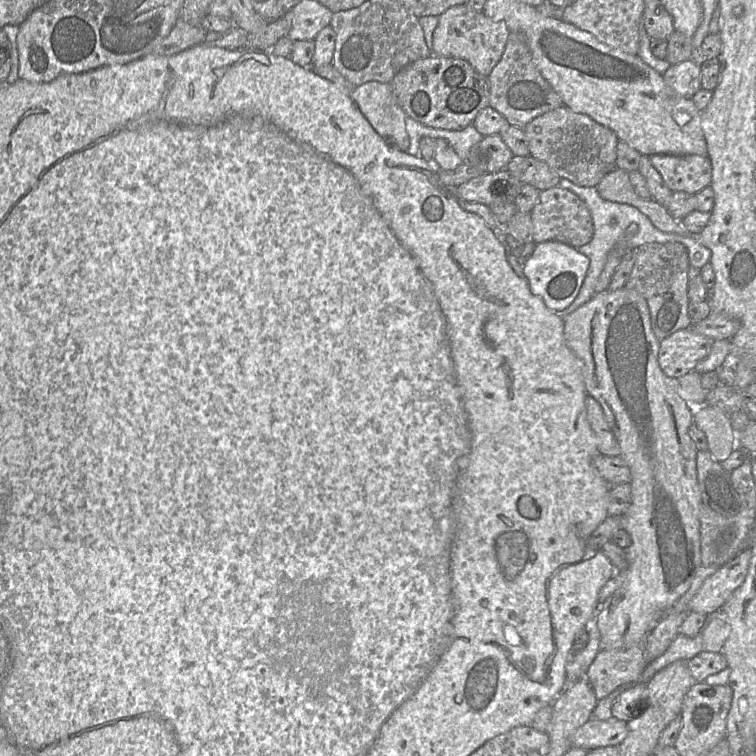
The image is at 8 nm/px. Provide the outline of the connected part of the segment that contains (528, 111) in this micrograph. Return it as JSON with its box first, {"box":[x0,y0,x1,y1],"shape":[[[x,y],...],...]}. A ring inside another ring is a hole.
{"box":[488,33,563,129],"shape":[[[510,33],[500,61],[488,75],[489,106],[512,126],[523,129],[536,117],[563,107],[563,100],[536,67],[527,40],[521,33]]]}

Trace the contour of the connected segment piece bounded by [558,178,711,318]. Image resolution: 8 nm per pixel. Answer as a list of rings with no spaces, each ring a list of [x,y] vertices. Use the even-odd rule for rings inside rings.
[[[560,178],[558,187],[571,191],[587,205],[590,210],[594,225],[594,234],[591,241],[577,248],[579,252],[587,256],[590,260],[586,277],[575,300],[564,311],[558,312],[559,316],[561,316],[562,318],[570,315],[577,308],[593,298],[593,296],[595,295],[595,285],[606,264],[609,252],[621,239],[625,237],[625,232],[631,224],[636,224],[638,227],[638,231],[634,236],[627,239],[627,250],[637,249],[641,245],[651,242],[675,243],[674,241],[680,242],[680,240],[686,239],[686,242],[693,245],[693,248],[688,248],[689,262],[691,263],[692,267],[701,268],[705,264],[710,262],[710,249],[697,242],[691,236],[662,232],[661,230],[657,229],[652,224],[651,220],[636,207],[628,204],[616,203],[605,200],[600,196],[596,187],[578,186],[571,181],[563,178]]]

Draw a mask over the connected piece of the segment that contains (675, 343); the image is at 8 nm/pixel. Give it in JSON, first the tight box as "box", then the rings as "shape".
{"box":[659,328,713,379],"shape":[[[690,328],[678,330],[660,340],[659,366],[665,375],[678,379],[694,371],[697,363],[709,354],[713,343],[712,338]]]}

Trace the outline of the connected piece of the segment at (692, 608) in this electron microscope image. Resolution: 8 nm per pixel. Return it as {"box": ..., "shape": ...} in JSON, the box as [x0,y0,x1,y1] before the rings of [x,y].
{"box":[688,550,751,614],"shape":[[[751,550],[739,552],[709,576],[688,603],[688,613],[710,614],[719,611],[743,583],[751,558]]]}

